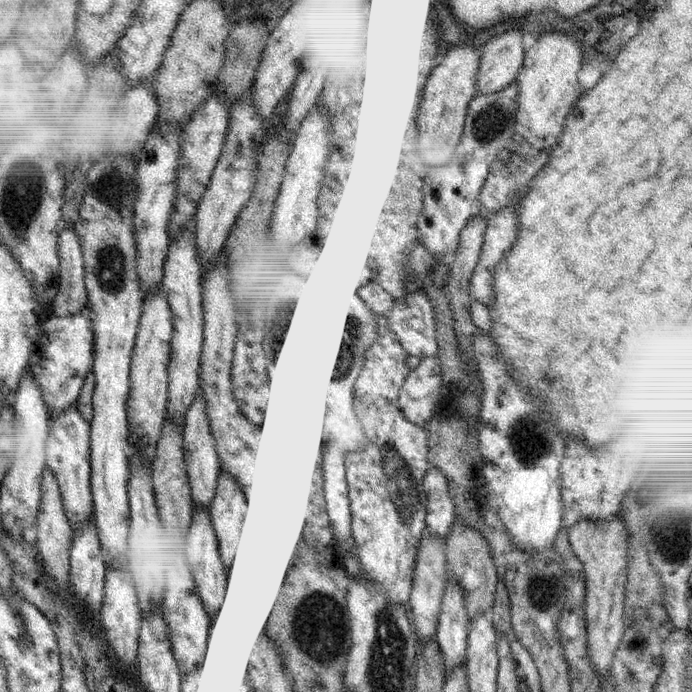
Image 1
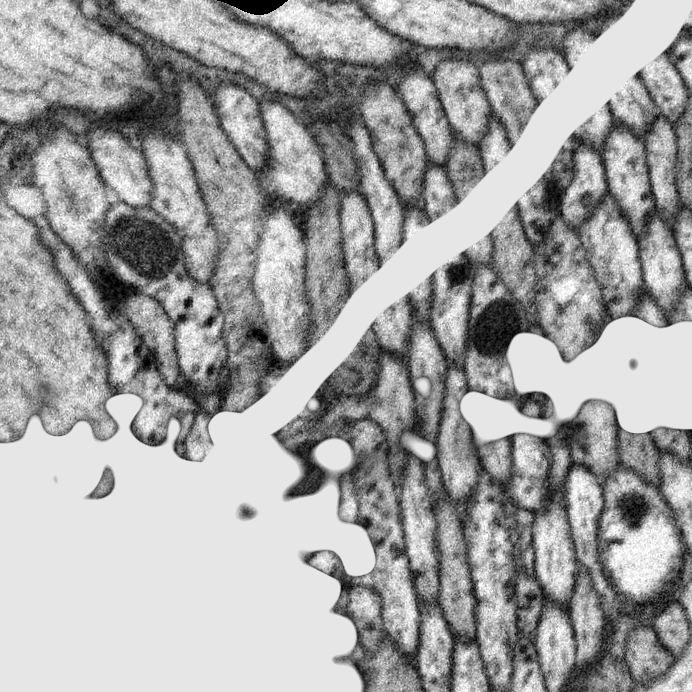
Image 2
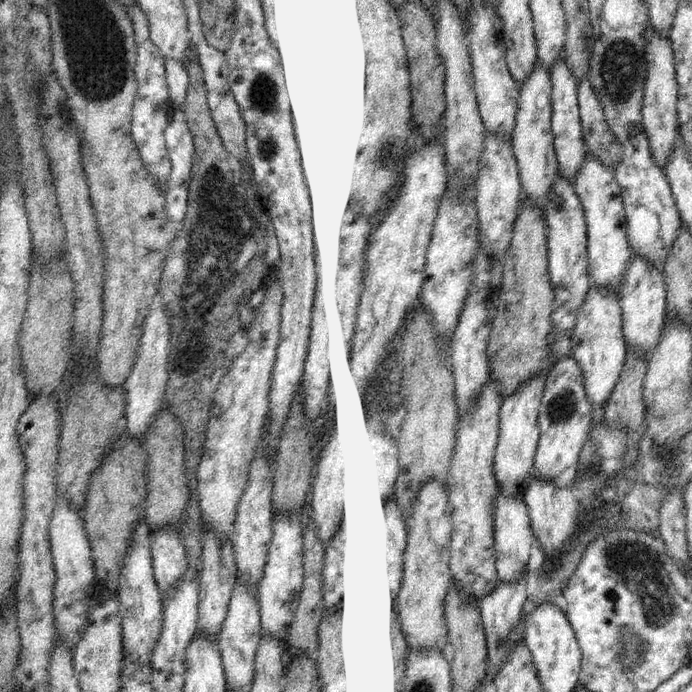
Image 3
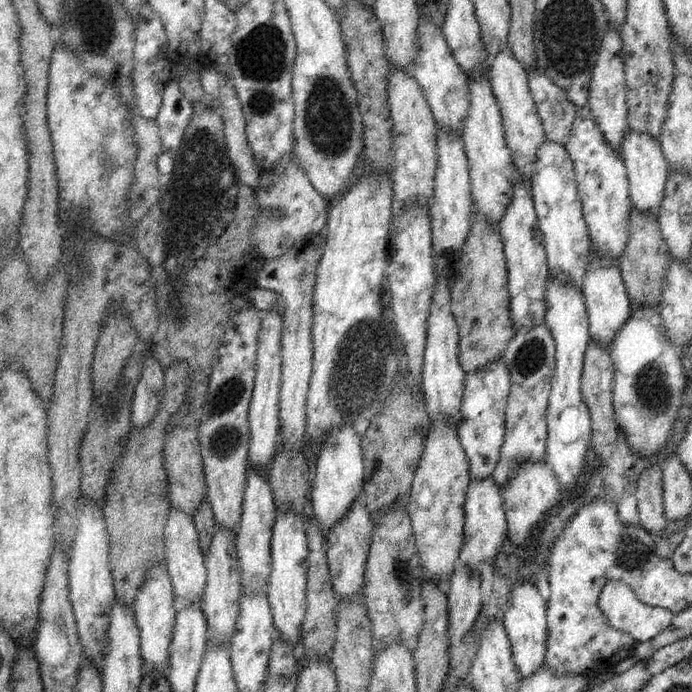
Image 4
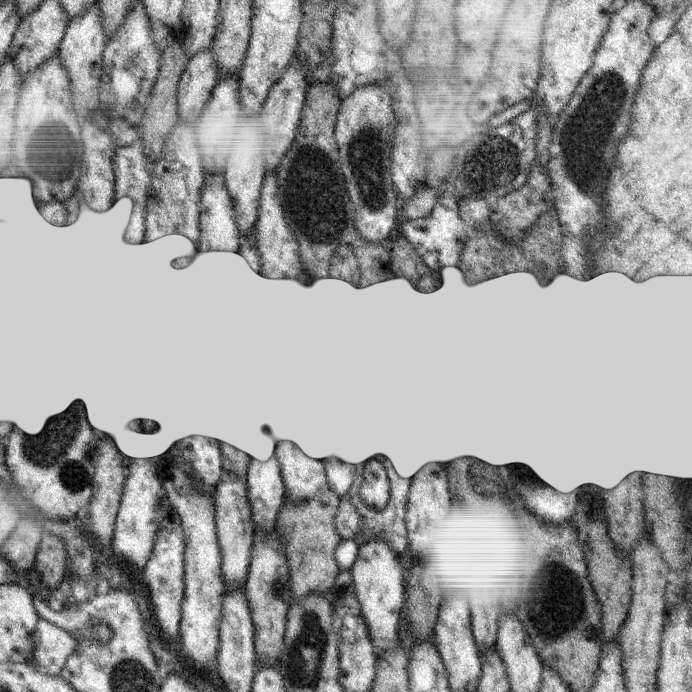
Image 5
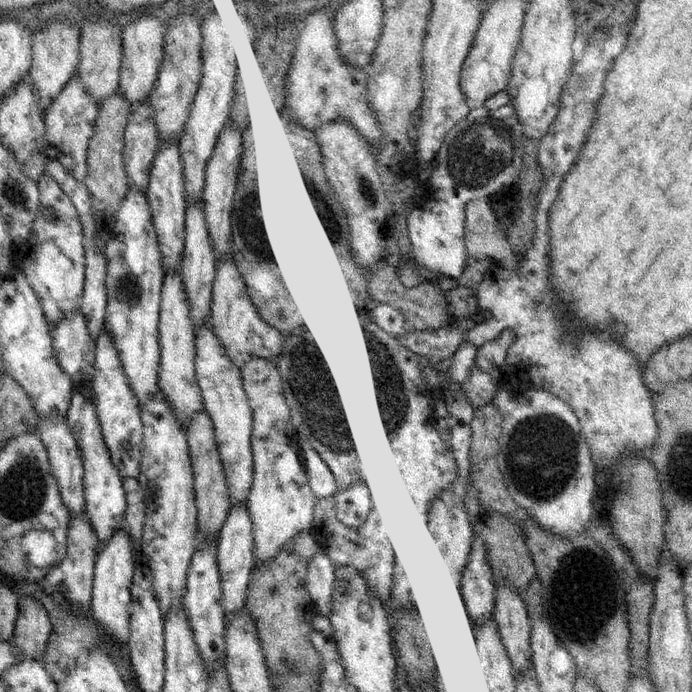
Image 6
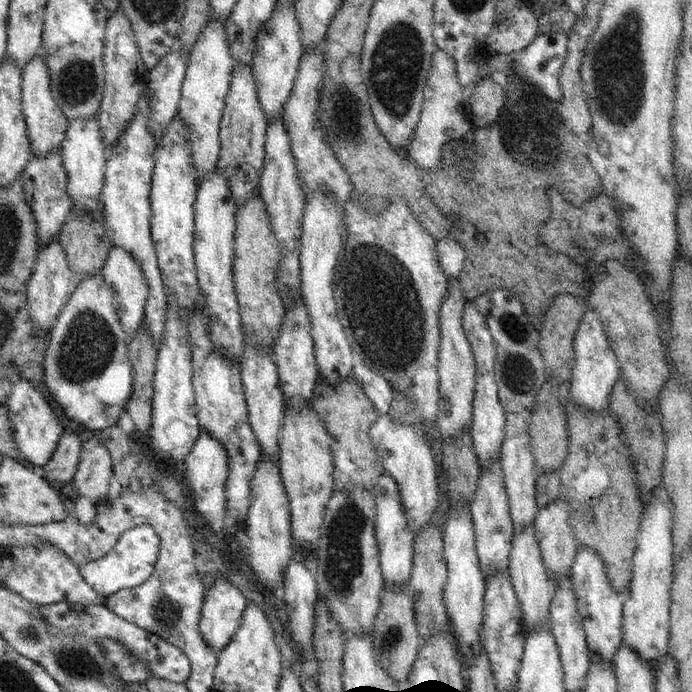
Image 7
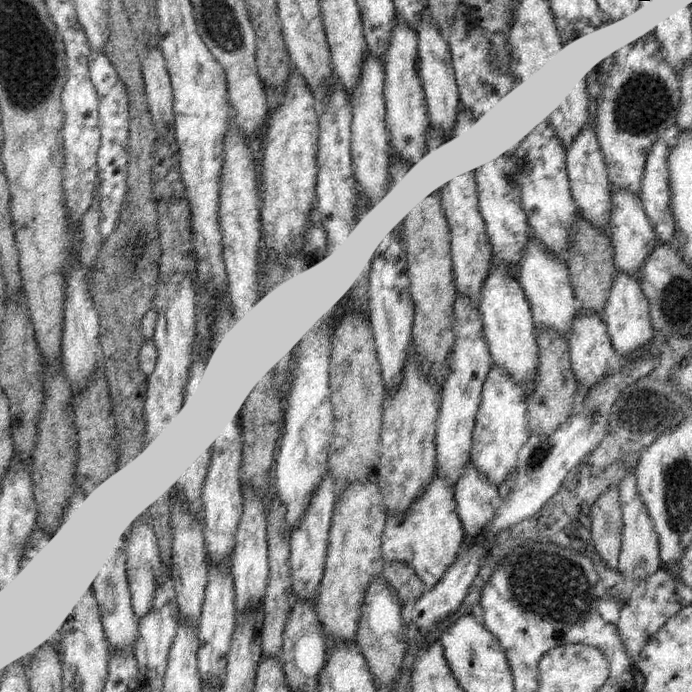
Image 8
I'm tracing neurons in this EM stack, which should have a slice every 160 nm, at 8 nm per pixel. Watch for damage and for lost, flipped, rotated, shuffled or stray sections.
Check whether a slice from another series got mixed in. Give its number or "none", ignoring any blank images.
none

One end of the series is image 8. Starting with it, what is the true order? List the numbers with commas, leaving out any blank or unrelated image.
8, 3, 4, 7, 5, 6, 2, 1

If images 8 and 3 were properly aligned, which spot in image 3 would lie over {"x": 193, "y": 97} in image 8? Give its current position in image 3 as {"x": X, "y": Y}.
{"x": 250, "y": 90}

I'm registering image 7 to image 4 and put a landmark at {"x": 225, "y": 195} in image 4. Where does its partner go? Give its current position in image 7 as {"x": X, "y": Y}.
{"x": 511, "y": 129}

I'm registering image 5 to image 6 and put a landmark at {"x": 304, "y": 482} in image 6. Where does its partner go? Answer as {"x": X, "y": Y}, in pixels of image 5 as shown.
{"x": 323, "y": 467}

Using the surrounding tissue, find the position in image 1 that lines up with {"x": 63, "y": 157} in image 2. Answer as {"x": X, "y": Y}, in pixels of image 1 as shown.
{"x": 565, "y": 21}

